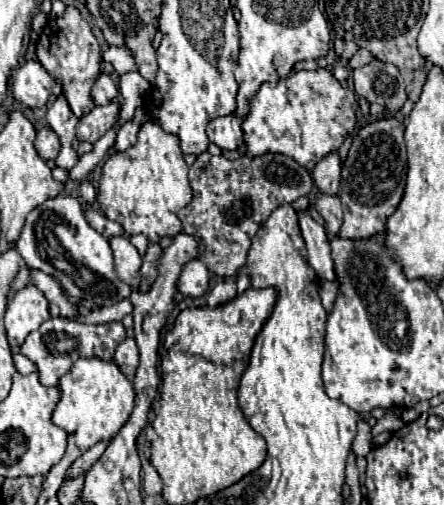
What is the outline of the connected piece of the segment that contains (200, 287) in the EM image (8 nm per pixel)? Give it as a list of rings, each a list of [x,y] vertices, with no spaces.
[[[198,258],[190,260],[184,268],[182,268],[182,274],[178,278],[178,292],[182,292],[184,296],[190,296],[190,298],[200,298],[204,296],[204,292],[208,290],[208,282],[210,282],[210,272],[206,268],[206,264]]]

